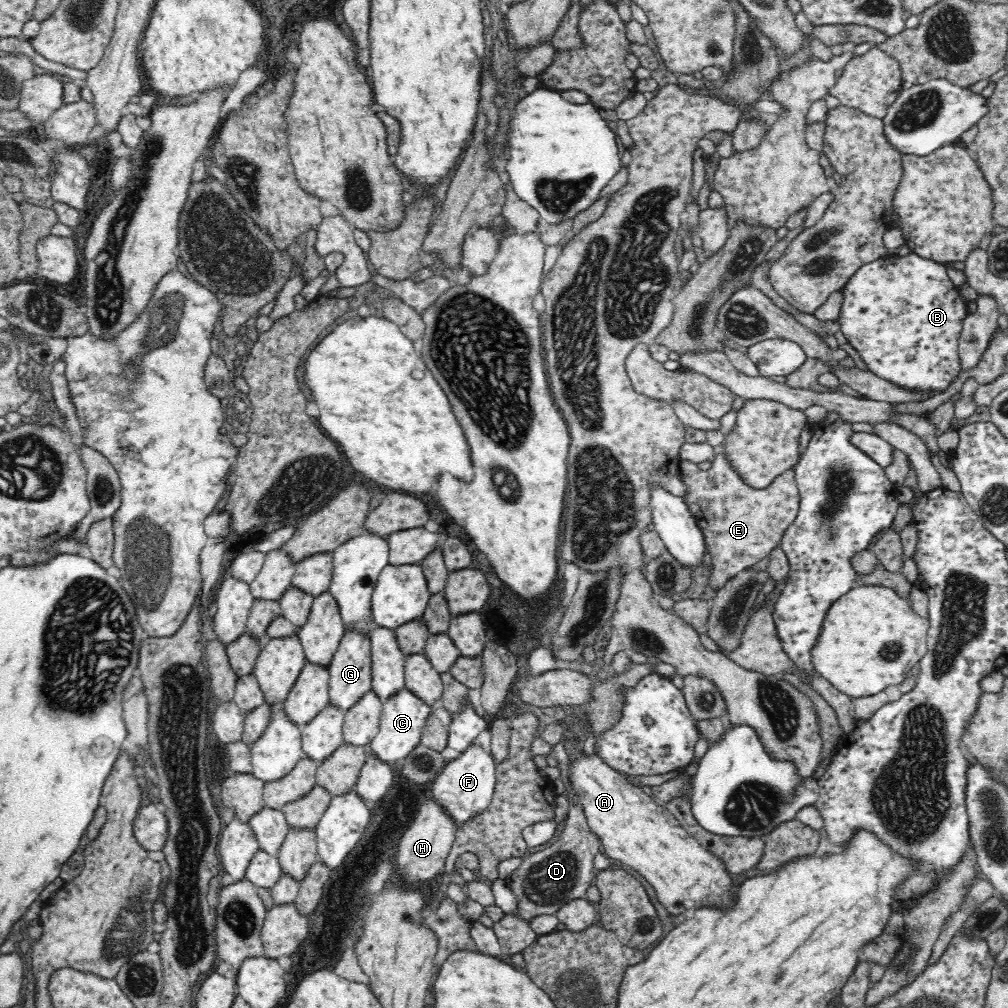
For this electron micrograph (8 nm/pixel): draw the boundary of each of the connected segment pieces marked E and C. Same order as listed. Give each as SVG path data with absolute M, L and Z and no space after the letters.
M723 449L717 450L709 470L702 470L698 463L686 459L681 459L679 469L685 486L683 501L701 528L712 557L710 583L713 587L721 588L734 576L752 570L752 566L772 556L781 546L782 536L796 520L799 509L794 468L780 474L763 489L748 486Z
M405 688L404 691L393 696L388 702L384 702L378 734L369 742L366 748L375 758L387 764L387 766L400 766L406 756L410 756L416 746L420 745L426 719L432 710L432 707L425 706L420 699L416 699Z

